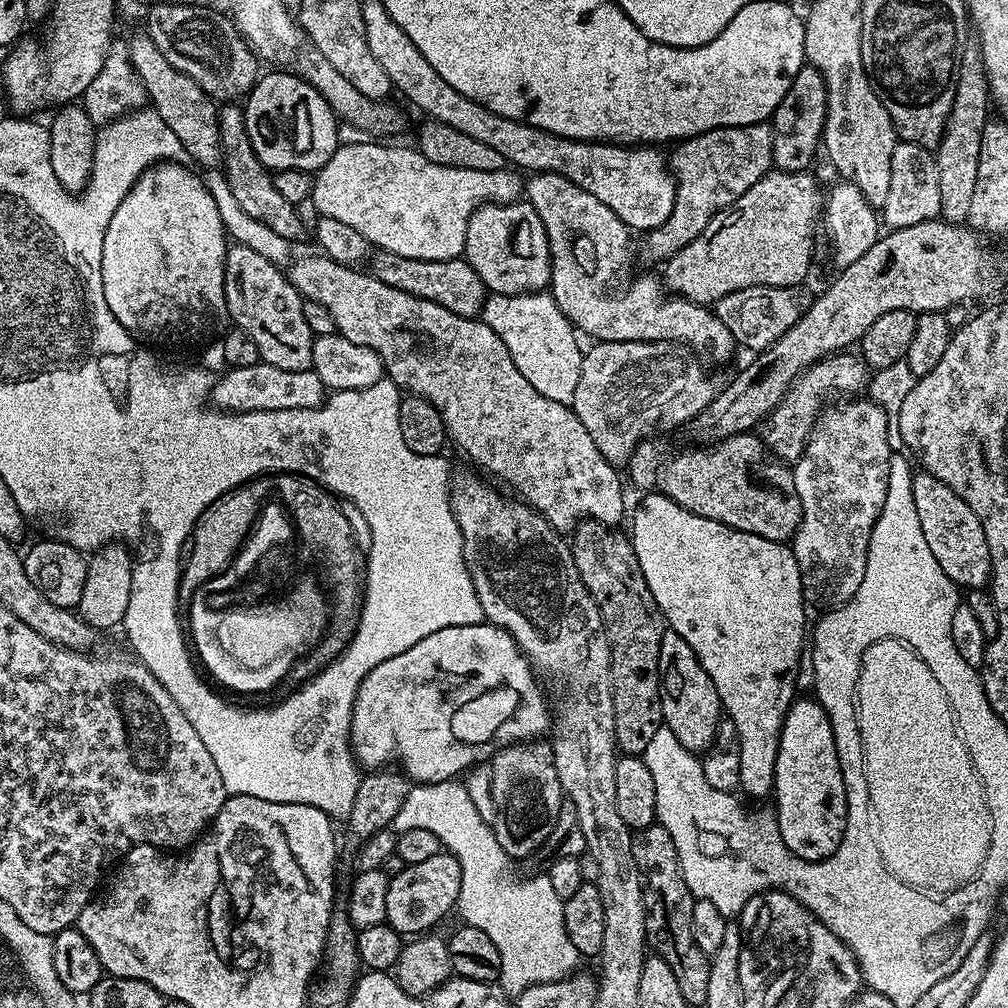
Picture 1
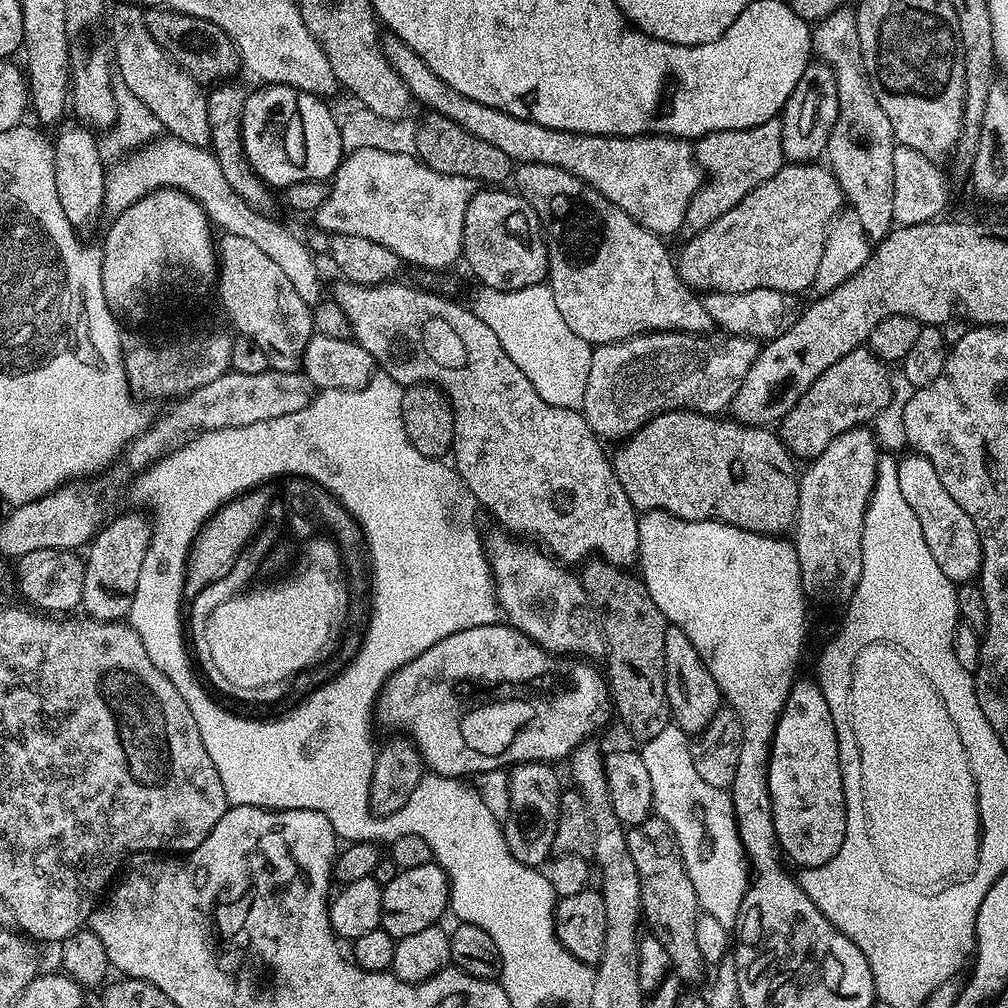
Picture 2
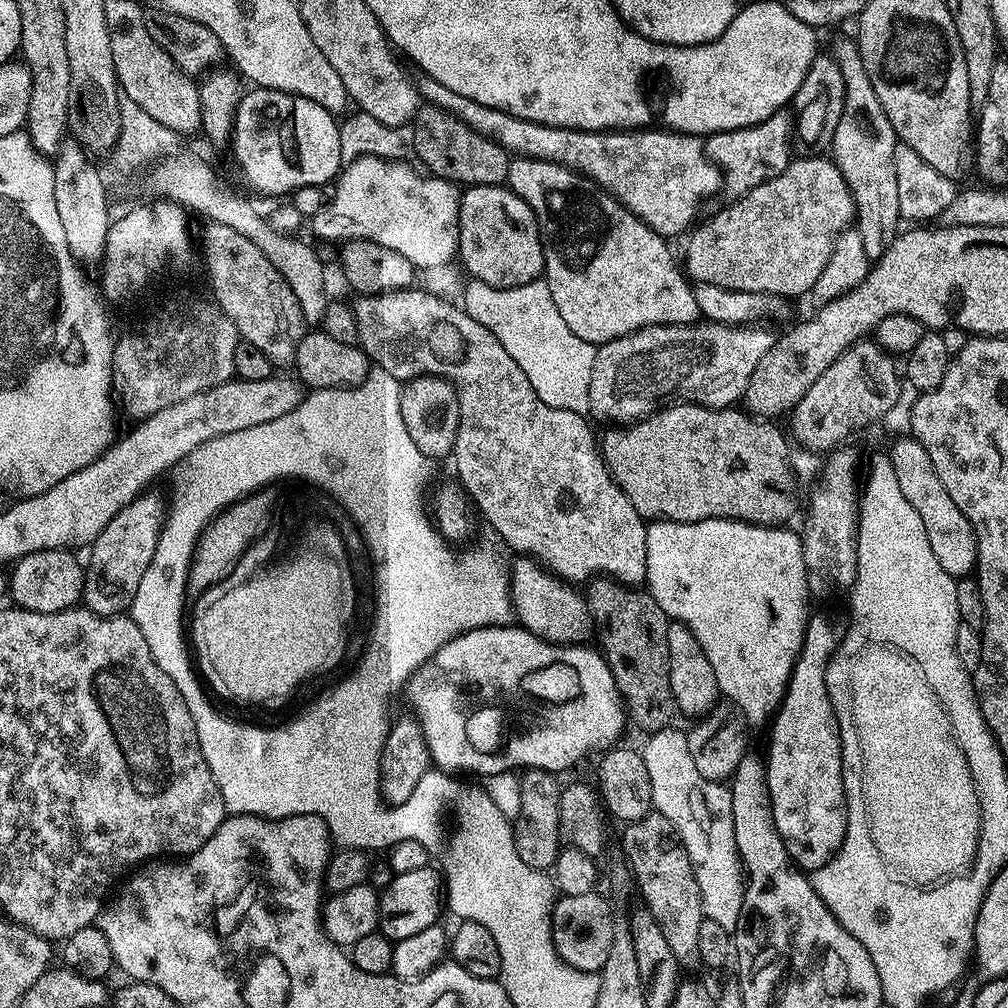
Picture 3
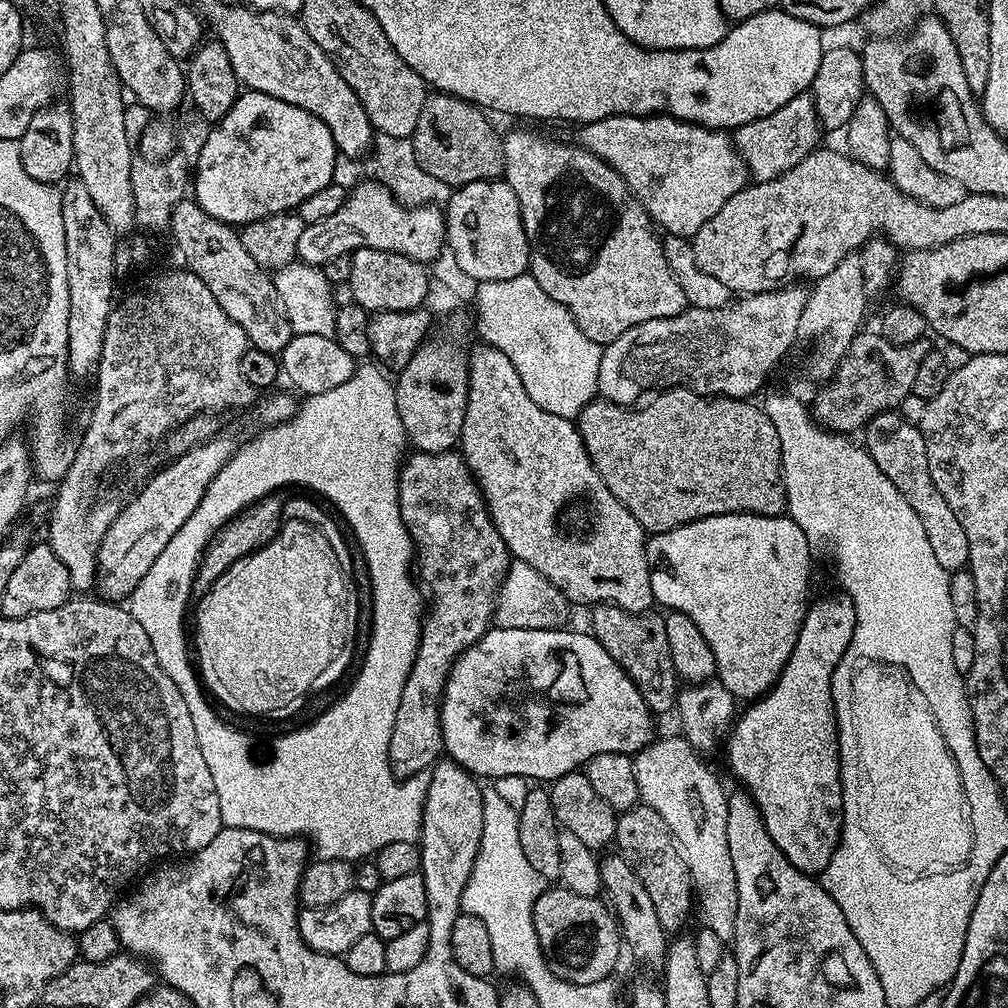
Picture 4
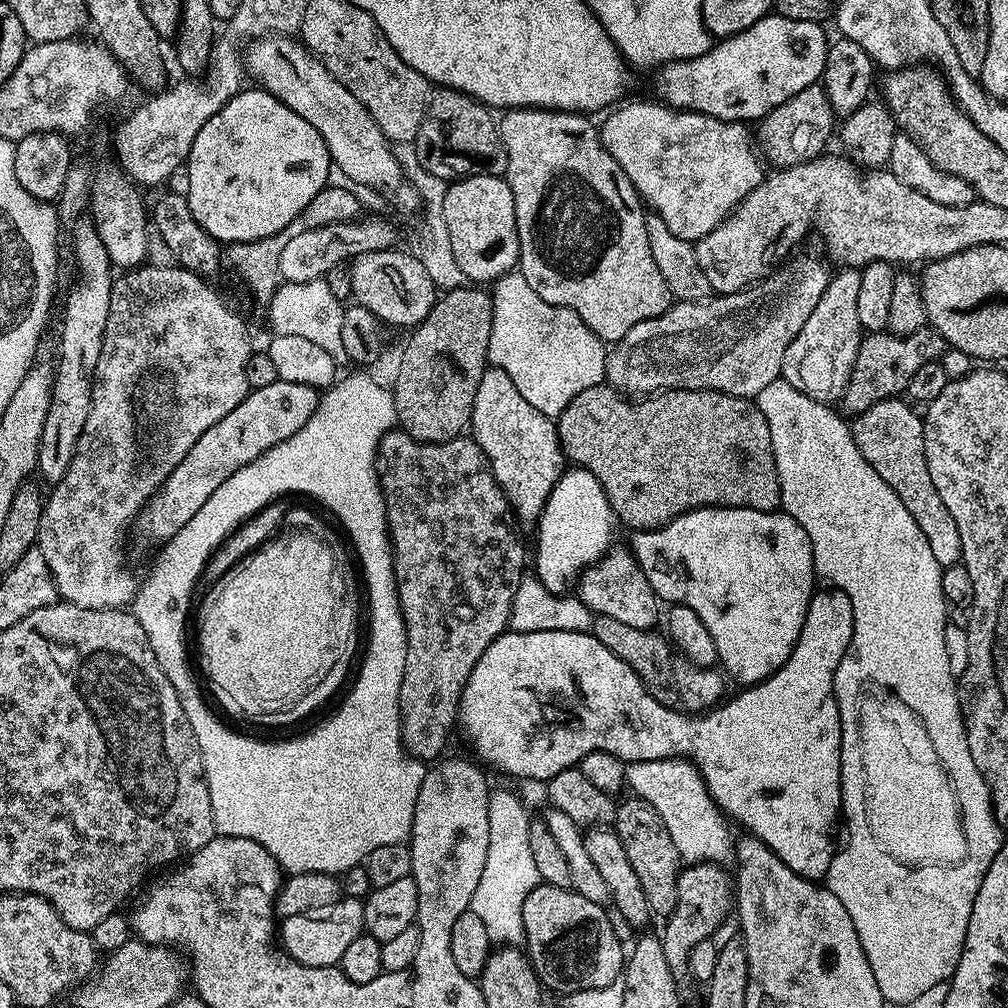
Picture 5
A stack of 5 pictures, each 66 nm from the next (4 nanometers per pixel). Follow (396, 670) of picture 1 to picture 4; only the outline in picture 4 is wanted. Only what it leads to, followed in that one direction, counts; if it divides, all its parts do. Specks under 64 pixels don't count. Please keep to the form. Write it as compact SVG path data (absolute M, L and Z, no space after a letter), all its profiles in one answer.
M489 627L488 633L474 646L467 648L462 655L452 663L448 672L448 681L444 687L444 694L440 701L440 729L444 739L443 751L456 764L462 765L467 772L471 772L477 778L497 778L504 775L525 776L532 782L551 782L559 776L565 776L567 772L575 772L583 769L589 760L593 760L598 754L607 752L626 752L635 754L648 744L652 743L652 720L654 713L648 709L644 699L627 674L622 670L606 650L597 642L596 637L584 632L568 632L569 630L557 630L555 628L535 628L534 630L514 630L513 628Z

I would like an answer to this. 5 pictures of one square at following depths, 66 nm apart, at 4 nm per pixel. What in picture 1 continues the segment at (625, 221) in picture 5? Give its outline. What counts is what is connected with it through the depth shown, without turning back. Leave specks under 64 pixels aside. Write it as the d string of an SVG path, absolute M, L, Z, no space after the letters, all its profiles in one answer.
M537 172L527 177L526 200L536 211L538 218L542 218L542 226L546 230L548 249L550 250L550 258L552 259L550 294L554 298L554 302L558 302L558 310L562 310L562 314L566 314L566 318L571 322L573 328L579 330L583 335L585 332L586 335L593 336L591 339L596 342L602 340L613 340L614 342L630 342L631 340L675 340L678 344L687 344L693 352L699 354L701 357L712 356L712 360L716 364L726 363L727 360L731 358L732 351L737 351L738 345L735 338L730 334L730 330L726 330L726 326L722 326L722 322L716 317L715 311L713 311L711 307L696 304L692 300L684 299L683 296L669 294L659 275L640 276L637 280L632 280L628 285L624 285L624 271L632 264L633 233L622 222L622 218L618 218L618 214L614 214L614 210L610 210L610 206L605 206L603 202L598 202L598 198L594 198L594 194L586 194L586 190L582 190L582 186L574 186L574 182L570 182L570 178L562 178L562 174Z

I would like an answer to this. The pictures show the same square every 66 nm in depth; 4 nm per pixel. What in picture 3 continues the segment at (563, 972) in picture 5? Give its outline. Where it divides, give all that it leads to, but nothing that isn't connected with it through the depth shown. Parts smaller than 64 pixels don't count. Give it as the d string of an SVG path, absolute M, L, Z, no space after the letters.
M574 894L560 896L553 903L550 913L552 941L556 952L571 968L582 972L599 973L606 966L606 958L610 958L610 948L618 931L618 925L612 921L611 903L590 894Z

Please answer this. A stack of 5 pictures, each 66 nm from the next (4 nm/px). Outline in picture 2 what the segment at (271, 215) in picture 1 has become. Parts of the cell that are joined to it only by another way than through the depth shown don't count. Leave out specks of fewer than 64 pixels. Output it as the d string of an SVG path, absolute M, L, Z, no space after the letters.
M236 82L217 83L209 87L206 92L207 117L210 122L210 151L215 156L218 166L222 166L222 175L226 177L230 190L234 190L234 194L238 194L238 198L246 201L251 208L264 210L267 209L270 188L250 166L242 134L242 118L244 117L244 104L248 101L248 92L232 83Z

